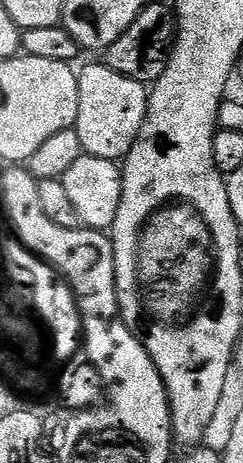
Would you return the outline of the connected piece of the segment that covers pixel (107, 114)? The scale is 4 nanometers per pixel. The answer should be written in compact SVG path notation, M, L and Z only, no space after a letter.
M104 63L89 65L77 73L79 83L79 115L75 126L79 135L79 143L83 143L85 153L91 157L120 162L129 152L139 135L149 110L149 89L144 84L127 75L119 75L119 71L111 71Z

